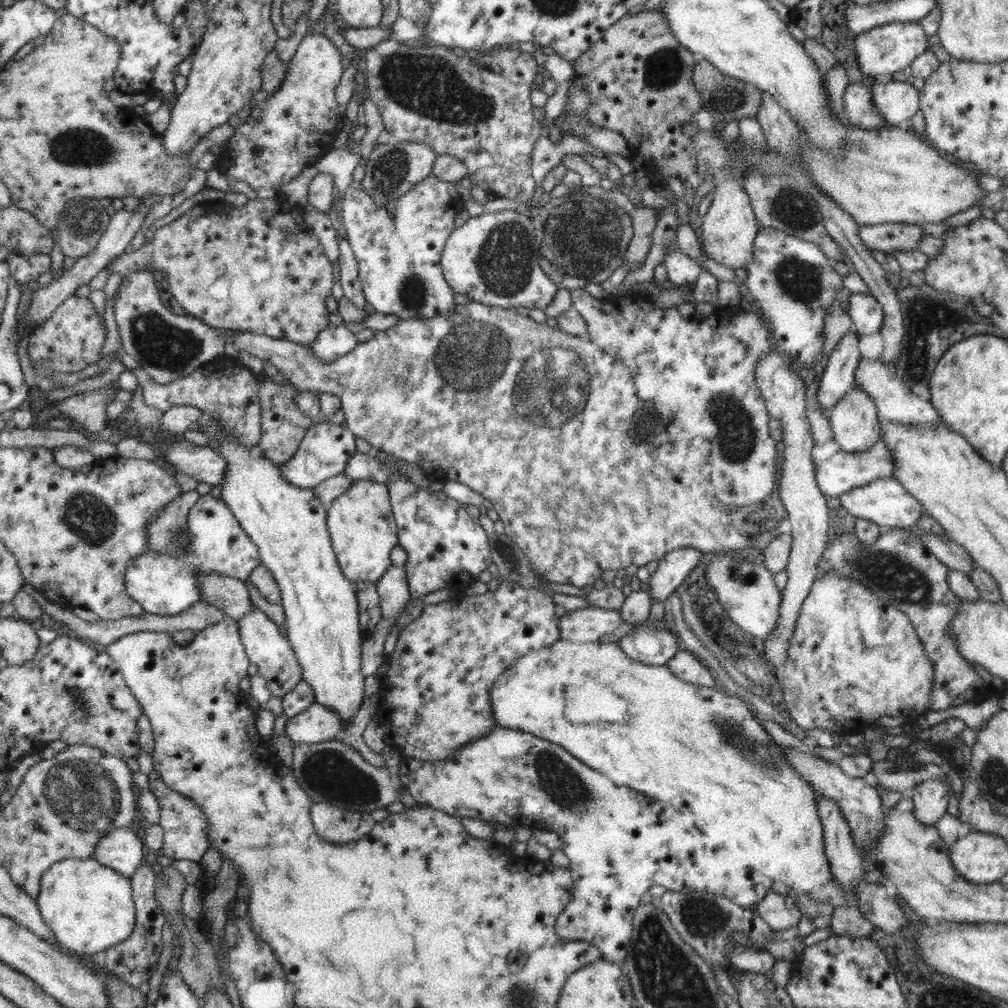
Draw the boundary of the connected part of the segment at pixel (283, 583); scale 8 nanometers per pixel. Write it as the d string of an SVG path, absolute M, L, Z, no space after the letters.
M204 415L199 421L202 425L198 430L208 436L209 442L217 440L217 453L226 461L226 470L220 485L221 500L230 507L244 533L257 546L261 564L272 573L281 590L287 639L302 669L302 681L312 687L315 702L339 714L343 726L346 727L365 697L365 676L361 671L361 644L364 635L359 622L354 584L344 576L333 552L327 530L327 508L318 501L314 490L296 487L286 481L279 465L268 460L256 448L245 447L234 439L227 439L214 417Z

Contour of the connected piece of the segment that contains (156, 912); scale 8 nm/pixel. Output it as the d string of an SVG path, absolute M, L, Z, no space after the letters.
M140 865L131 876L132 898L135 904L136 922L134 931L125 941L106 949L101 955L103 966L110 972L114 972L122 982L136 989L148 983L157 970L158 959L162 954L162 928L164 928L165 914L154 900L155 884L158 868L148 865Z

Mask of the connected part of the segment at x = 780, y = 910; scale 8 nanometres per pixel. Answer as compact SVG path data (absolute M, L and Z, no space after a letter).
M770 889L764 898L758 900L755 911L774 931L797 926L802 916L801 910L790 895L784 896Z

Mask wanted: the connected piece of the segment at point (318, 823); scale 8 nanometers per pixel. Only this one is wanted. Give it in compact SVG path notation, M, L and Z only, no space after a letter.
M314 802L311 804L311 821L315 833L323 841L336 845L360 840L375 823L370 814Z

